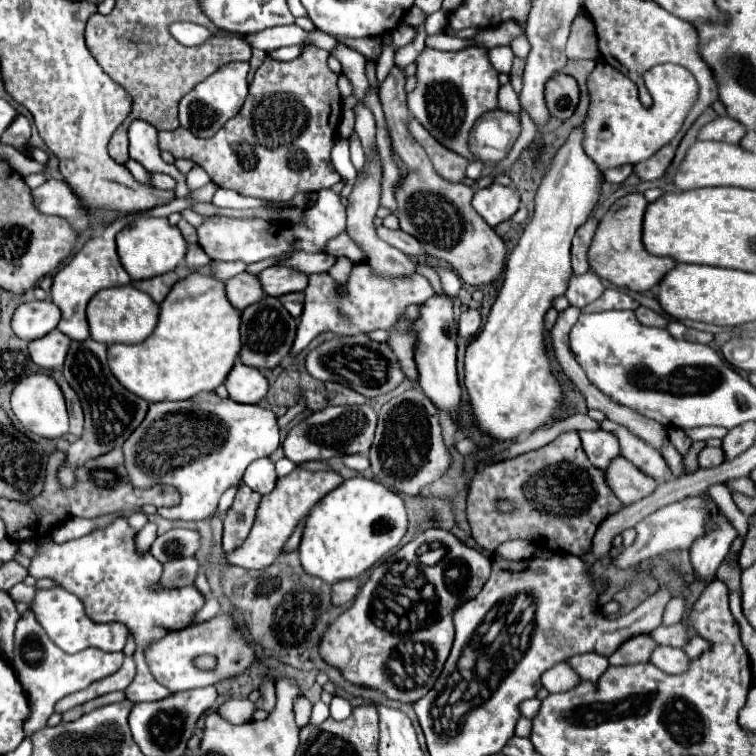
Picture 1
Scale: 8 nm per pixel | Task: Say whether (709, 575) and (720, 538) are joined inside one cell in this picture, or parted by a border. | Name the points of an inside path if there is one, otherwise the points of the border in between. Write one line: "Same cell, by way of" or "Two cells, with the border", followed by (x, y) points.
Same cell, by way of (704, 569), (713, 552)

